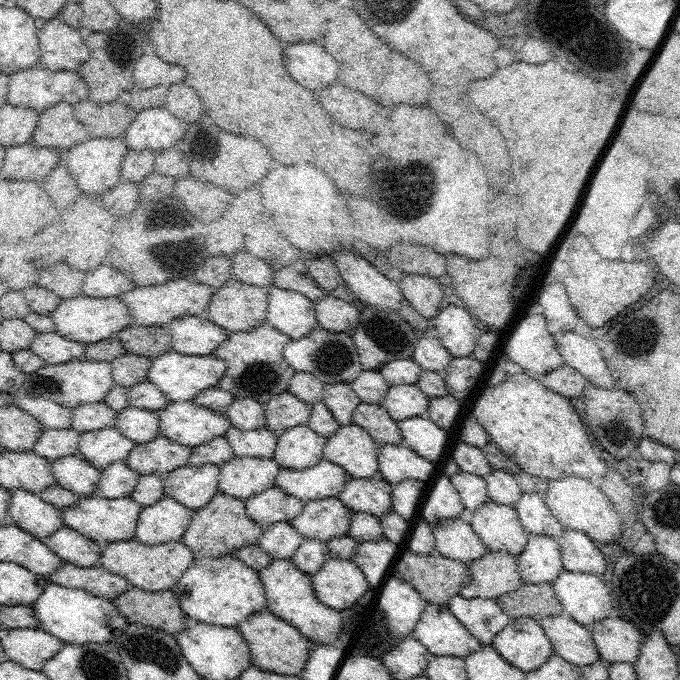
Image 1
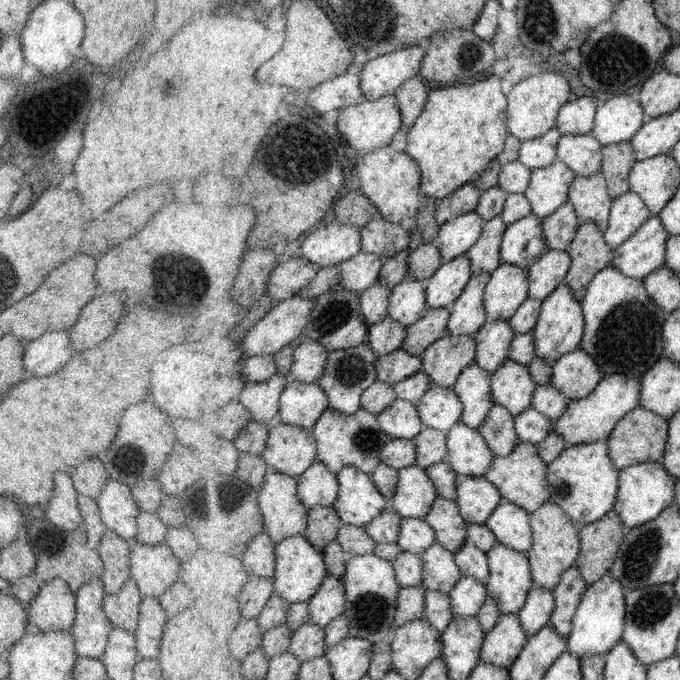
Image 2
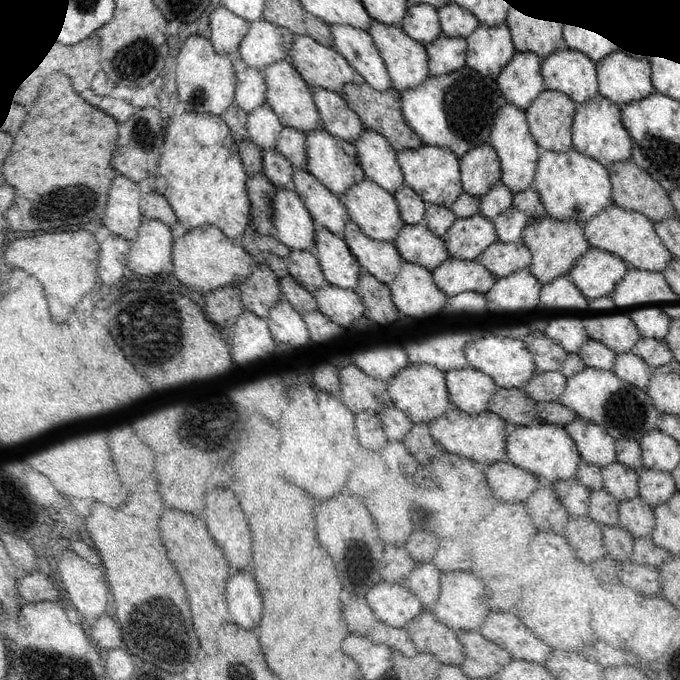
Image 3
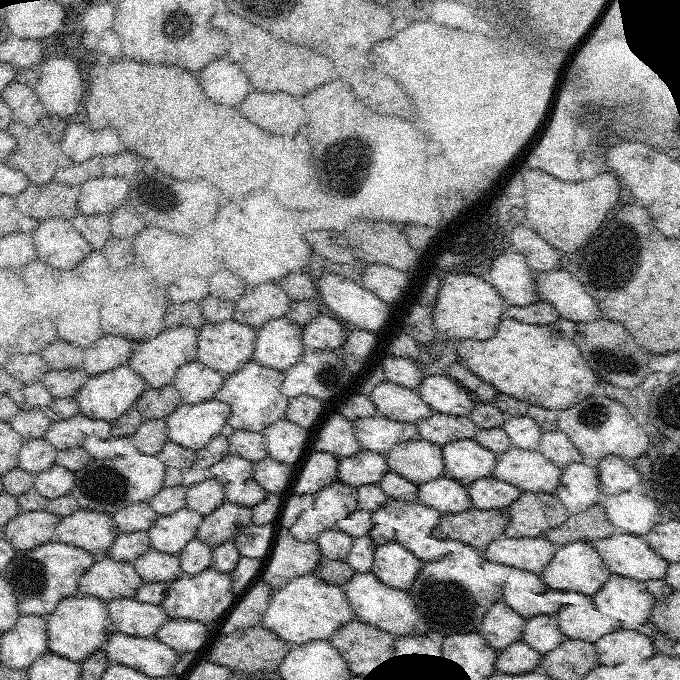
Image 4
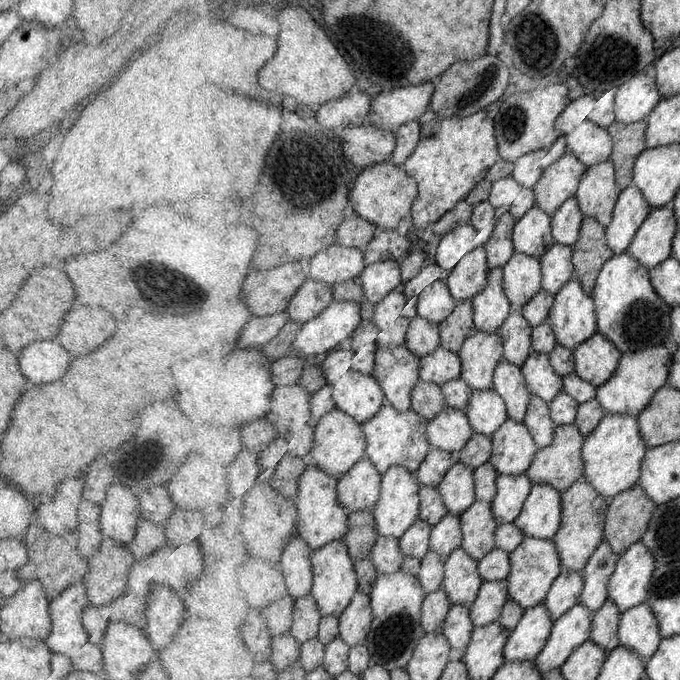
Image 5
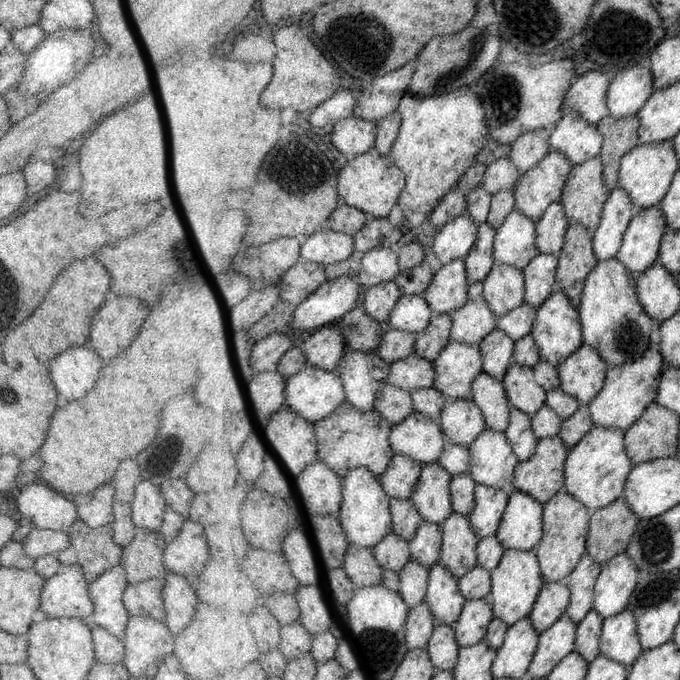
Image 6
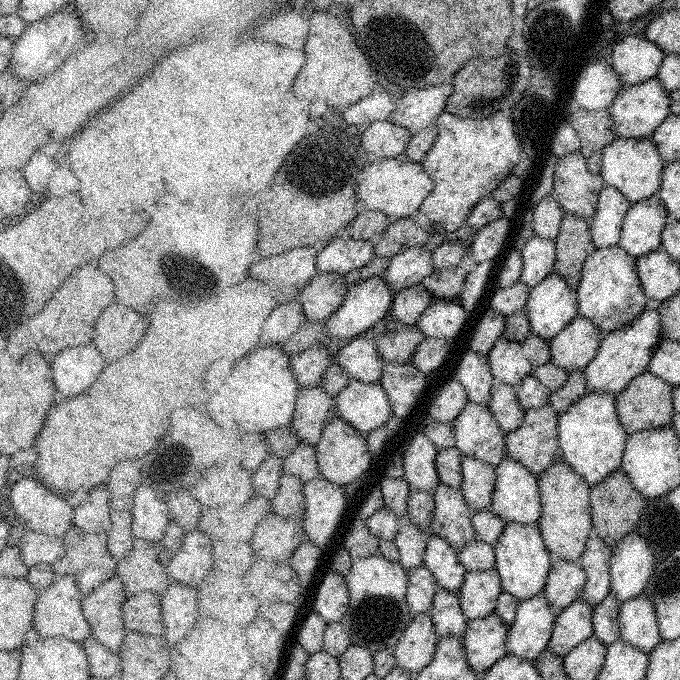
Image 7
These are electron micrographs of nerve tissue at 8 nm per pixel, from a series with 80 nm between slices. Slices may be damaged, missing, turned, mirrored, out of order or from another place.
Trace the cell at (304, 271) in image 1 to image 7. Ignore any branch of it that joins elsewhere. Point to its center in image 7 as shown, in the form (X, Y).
(317, 407)

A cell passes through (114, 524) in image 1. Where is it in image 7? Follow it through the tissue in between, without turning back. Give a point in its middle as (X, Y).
(524, 559)

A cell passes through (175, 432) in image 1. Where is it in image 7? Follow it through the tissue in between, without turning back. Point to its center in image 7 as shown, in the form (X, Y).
(422, 473)

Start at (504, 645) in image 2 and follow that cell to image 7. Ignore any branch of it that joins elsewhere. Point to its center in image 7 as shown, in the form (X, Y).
(531, 637)

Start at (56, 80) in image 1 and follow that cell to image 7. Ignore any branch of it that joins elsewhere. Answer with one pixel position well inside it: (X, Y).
(101, 609)

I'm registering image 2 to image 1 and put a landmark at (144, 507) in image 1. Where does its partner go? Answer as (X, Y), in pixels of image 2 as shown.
(493, 544)

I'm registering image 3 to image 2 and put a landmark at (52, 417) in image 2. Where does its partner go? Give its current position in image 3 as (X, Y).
(295, 624)

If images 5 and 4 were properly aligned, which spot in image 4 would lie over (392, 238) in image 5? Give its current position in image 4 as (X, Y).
(430, 328)

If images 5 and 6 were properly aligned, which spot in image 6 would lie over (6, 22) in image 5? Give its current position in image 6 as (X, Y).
(28, 37)

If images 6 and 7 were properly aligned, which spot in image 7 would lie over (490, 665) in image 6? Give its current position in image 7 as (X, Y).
(493, 642)

